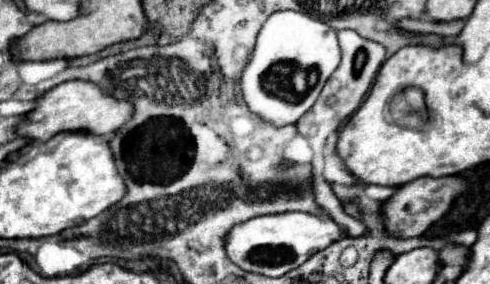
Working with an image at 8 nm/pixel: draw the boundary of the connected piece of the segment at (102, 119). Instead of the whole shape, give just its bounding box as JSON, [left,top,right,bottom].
[18,80,132,140]

